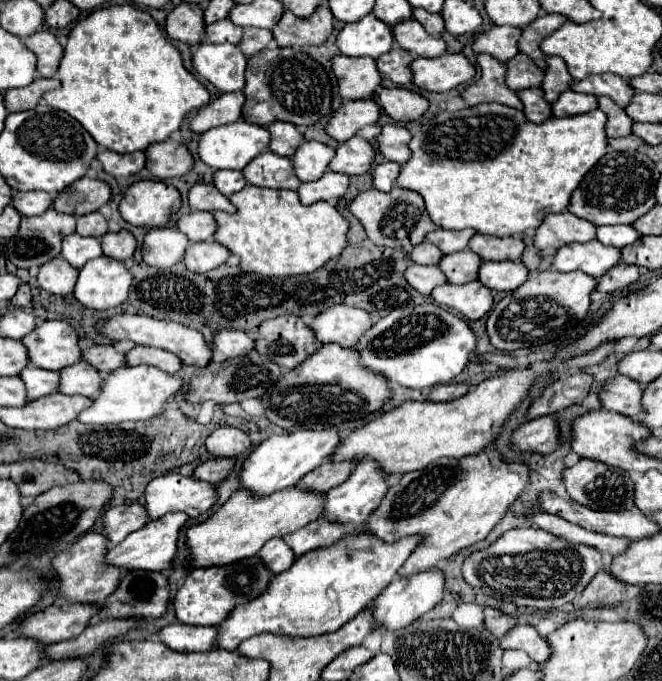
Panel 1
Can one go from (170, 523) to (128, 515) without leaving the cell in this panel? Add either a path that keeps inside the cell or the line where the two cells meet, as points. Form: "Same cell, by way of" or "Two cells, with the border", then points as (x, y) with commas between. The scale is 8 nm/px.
Two cells, with the border (111, 546), (120, 544), (127, 536), (129, 536), (129, 534), (137, 532), (137, 530), (141, 530), (141, 528), (144, 528), (151, 520)

